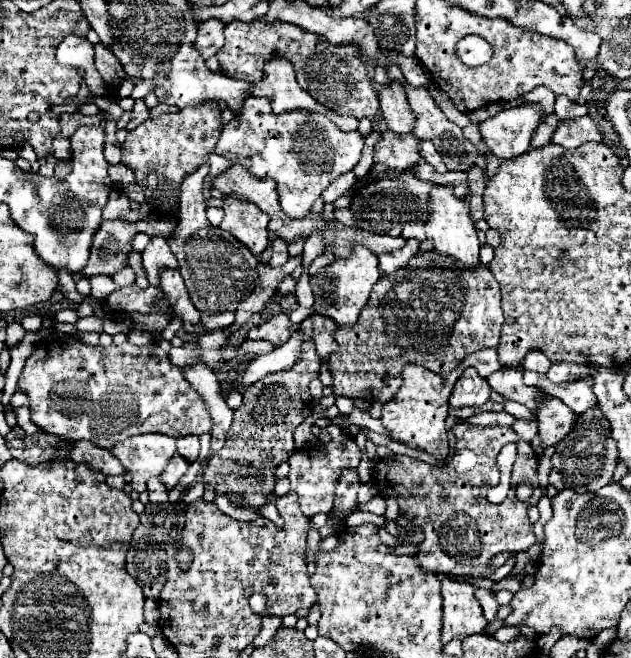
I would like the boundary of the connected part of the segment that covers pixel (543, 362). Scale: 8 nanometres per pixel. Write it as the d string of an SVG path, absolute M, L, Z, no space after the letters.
M530 351L530 353L524 357L522 369L526 369L526 371L538 371L538 373L546 373L550 365L552 365L552 363L548 361L548 357L546 357L542 351Z

